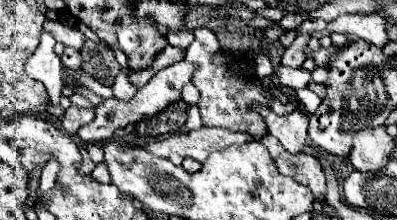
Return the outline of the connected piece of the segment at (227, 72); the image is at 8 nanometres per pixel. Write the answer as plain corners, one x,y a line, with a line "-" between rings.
197,28
195,40
191,42
191,46
185,52
185,60
195,66
195,74
193,74
191,82
201,92
199,110
201,110
203,126
219,126
219,128
225,128
231,132
243,132
255,140
267,136
267,132
269,132
267,124
261,114
251,110
251,104
267,106
265,94
269,92
273,96
273,90
269,88
269,78
257,76
255,70
249,66
245,70
239,70
235,64
217,66
217,64
213,64
213,58
217,52
219,52
217,38
209,28

